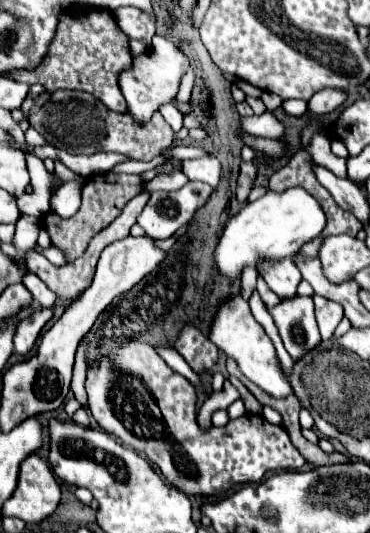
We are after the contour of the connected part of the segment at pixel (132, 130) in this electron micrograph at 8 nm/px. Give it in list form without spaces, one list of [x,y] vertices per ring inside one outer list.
[[[54,91],[52,101],[30,115],[30,123],[40,135],[46,137],[50,145],[68,153],[90,155],[98,151],[114,151],[138,161],[152,161],[174,141],[174,131],[160,113],[156,113],[148,125],[132,125],[132,119],[128,119],[126,113],[112,113],[96,101],[96,97],[82,91]]]

